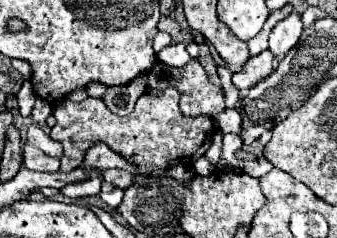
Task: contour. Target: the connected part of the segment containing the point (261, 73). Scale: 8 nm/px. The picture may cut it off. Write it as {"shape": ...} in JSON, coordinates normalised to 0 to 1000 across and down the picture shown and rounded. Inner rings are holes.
{"shape":[[[783,210],[766,235],[748,235],[730,261],[724,294],[718,303],[700,303],[688,319],[688,353],[706,378],[736,378],[736,370],[760,361],[772,336],[795,328],[813,303],[813,252],[819,252],[819,235],[801,210]]]}

